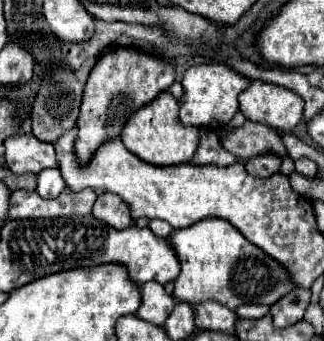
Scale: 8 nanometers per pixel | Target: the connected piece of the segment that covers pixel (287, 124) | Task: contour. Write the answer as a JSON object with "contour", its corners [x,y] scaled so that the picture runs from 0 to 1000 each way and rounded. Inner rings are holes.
{"contour":[[[775,238],[738,279],[738,302],[769,355],[812,355],[861,384],[898,384],[923,367],[941,308],[929,279],[818,238]]]}

